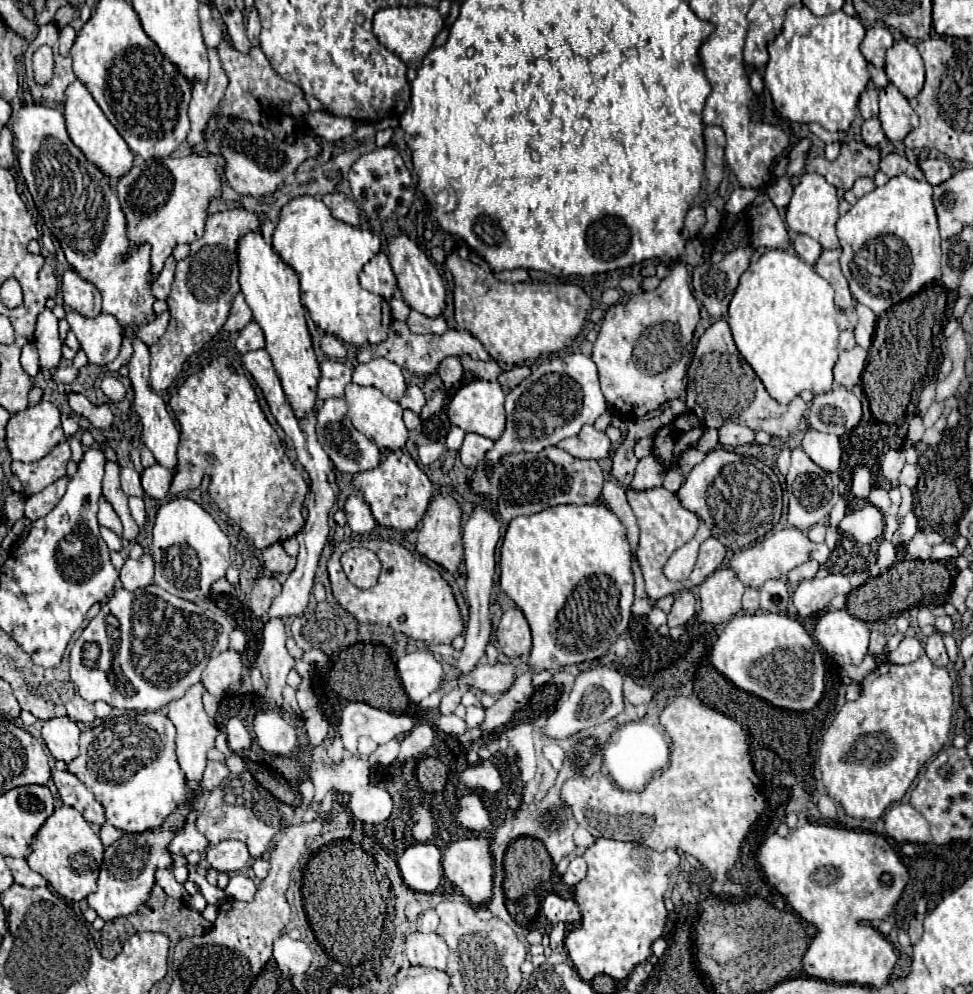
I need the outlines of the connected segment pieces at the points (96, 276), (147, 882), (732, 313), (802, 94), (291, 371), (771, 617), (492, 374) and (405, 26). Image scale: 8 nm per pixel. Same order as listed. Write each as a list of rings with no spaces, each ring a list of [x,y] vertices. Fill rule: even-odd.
[[[35,102],[25,104],[11,130],[17,138],[21,174],[41,218],[59,240],[69,266],[101,292],[103,312],[113,314],[123,332],[153,322],[157,314],[153,312],[151,284],[157,276],[151,274],[151,248],[149,244],[131,248],[117,192],[109,188],[103,172],[71,142],[63,112]]]
[[[181,804],[159,828],[155,830],[145,830],[145,832],[123,832],[117,842],[105,848],[101,872],[97,878],[97,892],[89,894],[87,902],[89,906],[101,916],[103,920],[115,920],[121,916],[135,914],[151,896],[151,888],[155,886],[155,872],[159,868],[169,868],[173,864],[169,842],[175,838],[177,830],[187,820],[187,814],[191,812],[189,804]]]
[[[769,250],[753,262],[741,276],[735,296],[729,304],[729,326],[737,350],[755,370],[765,390],[779,404],[789,404],[803,390],[813,394],[829,392],[833,386],[833,366],[839,358],[837,340],[839,328],[835,324],[835,302],[831,284],[821,278],[815,268],[787,250]]]
[[[791,6],[783,30],[767,44],[769,64],[763,82],[777,112],[791,122],[817,122],[831,132],[847,130],[855,118],[859,96],[869,82],[867,62],[859,52],[863,36],[861,20],[847,16],[843,10],[819,18],[805,6]],[[831,112],[839,112],[841,118],[831,118]]]
[[[259,232],[241,238],[237,254],[239,254],[239,270],[241,270],[239,276],[241,292],[249,308],[253,310],[255,322],[261,326],[267,338],[267,352],[279,374],[291,410],[295,418],[301,420],[315,410],[321,370],[311,344],[311,334],[307,330],[305,308],[299,302],[299,278],[289,266],[285,266],[285,262],[281,262],[277,252],[263,240]]]
[[[737,614],[711,650],[711,664],[737,688],[789,712],[811,712],[825,690],[825,660],[807,630],[783,614]]]
[[[461,358],[463,362],[463,368],[473,372],[477,378],[481,380],[489,380],[489,382],[495,382],[497,376],[501,374],[501,368],[497,362],[481,362],[481,360],[473,360],[473,358]]]
[[[413,6],[413,8],[385,8],[375,14],[373,20],[373,32],[389,52],[397,54],[407,66],[419,68],[423,62],[423,56],[433,46],[435,36],[443,28],[443,18],[437,8],[431,6]]]

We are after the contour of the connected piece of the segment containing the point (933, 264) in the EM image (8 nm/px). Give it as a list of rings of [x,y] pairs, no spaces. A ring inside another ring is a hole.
[[[905,174],[891,178],[885,186],[875,188],[851,206],[851,210],[837,220],[837,236],[841,242],[841,270],[849,282],[853,298],[871,308],[875,316],[881,316],[893,304],[917,294],[923,286],[941,278],[941,238],[937,230],[937,216],[933,210],[933,186],[929,182],[917,182]],[[897,238],[903,244],[891,244]]]

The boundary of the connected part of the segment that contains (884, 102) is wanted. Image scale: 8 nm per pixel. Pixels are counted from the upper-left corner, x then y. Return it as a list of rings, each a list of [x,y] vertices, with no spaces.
[[[893,84],[879,92],[879,108],[879,120],[889,142],[899,142],[913,130],[913,108]]]

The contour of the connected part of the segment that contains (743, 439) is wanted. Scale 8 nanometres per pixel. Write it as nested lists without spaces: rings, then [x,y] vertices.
[[[725,422],[719,428],[719,442],[727,450],[741,446],[741,444],[751,444],[753,440],[755,440],[755,432],[749,430],[747,426],[741,426],[741,424],[735,424],[735,422]]]

